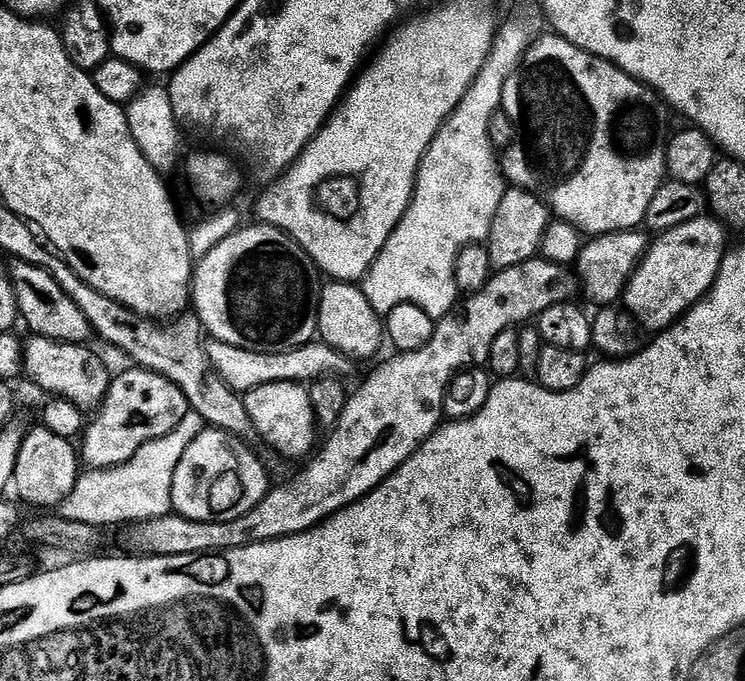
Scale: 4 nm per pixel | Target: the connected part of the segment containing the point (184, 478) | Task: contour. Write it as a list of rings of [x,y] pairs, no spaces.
[[[205,427],[203,432],[186,446],[186,454],[182,454],[182,462],[178,462],[178,470],[174,470],[174,486],[172,487],[172,506],[179,515],[188,520],[198,522],[230,522],[230,518],[242,518],[270,491],[268,472],[264,464],[247,448],[243,439],[230,432],[216,427]]]

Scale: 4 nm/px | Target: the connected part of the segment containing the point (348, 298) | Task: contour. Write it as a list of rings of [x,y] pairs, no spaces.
[[[328,282],[321,287],[318,336],[345,358],[368,360],[379,350],[380,343],[385,343],[386,324],[373,306],[369,293],[361,288],[352,282]]]

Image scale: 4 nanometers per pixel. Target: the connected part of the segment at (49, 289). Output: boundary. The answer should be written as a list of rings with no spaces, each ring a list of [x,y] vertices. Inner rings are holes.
[[[17,263],[14,271],[11,273],[12,287],[16,289],[16,307],[21,321],[28,323],[28,332],[44,336],[47,339],[60,340],[63,344],[82,344],[87,345],[88,339],[94,336],[92,324],[86,318],[86,314],[80,309],[71,298],[66,294],[66,290],[58,281],[45,270],[33,264]]]

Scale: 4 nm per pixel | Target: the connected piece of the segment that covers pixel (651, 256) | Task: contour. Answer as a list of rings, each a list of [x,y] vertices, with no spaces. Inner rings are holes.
[[[701,214],[682,226],[674,226],[674,230],[659,233],[649,243],[648,251],[644,253],[644,258],[637,266],[636,273],[624,287],[622,297],[623,307],[641,329],[649,328],[652,334],[663,332],[665,328],[672,327],[680,317],[685,316],[699,300],[703,300],[712,291],[712,283],[716,280],[716,275],[720,273],[720,267],[726,255],[724,243],[728,240],[727,235],[729,236],[729,233],[725,225],[719,220],[711,215]]]

